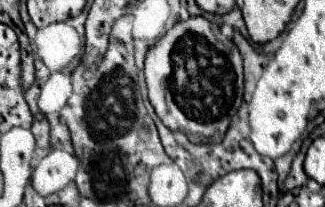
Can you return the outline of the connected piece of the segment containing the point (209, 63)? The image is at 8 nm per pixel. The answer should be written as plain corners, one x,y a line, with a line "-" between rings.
190,16
188,20
176,22
156,44
148,48
144,74
150,104
154,106
156,116
164,122
164,126
168,126
172,132
180,130
200,140
222,142
230,120
238,114
244,100
244,68
238,46
230,38
226,38
216,24
212,24
204,16

